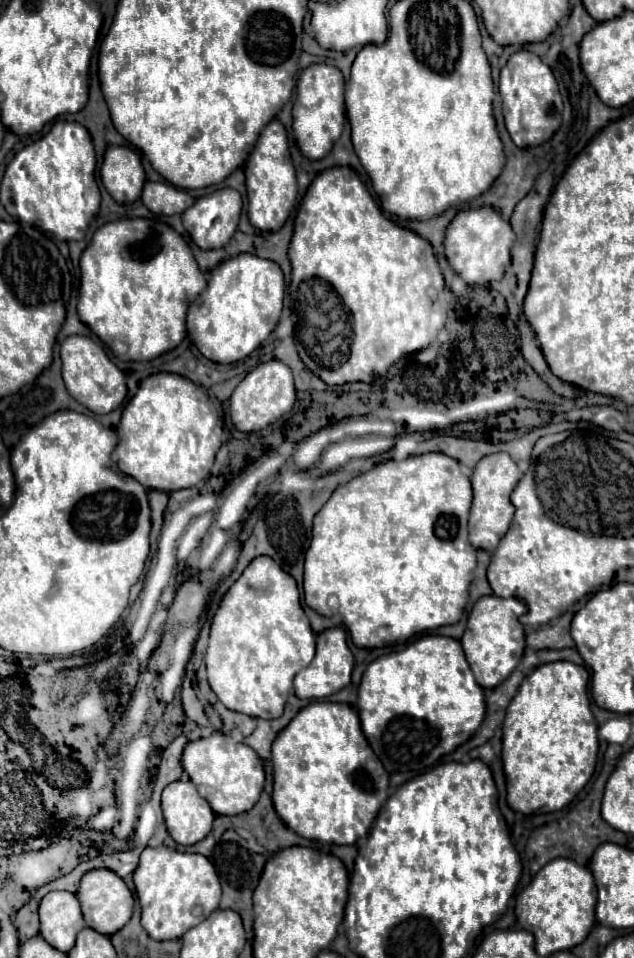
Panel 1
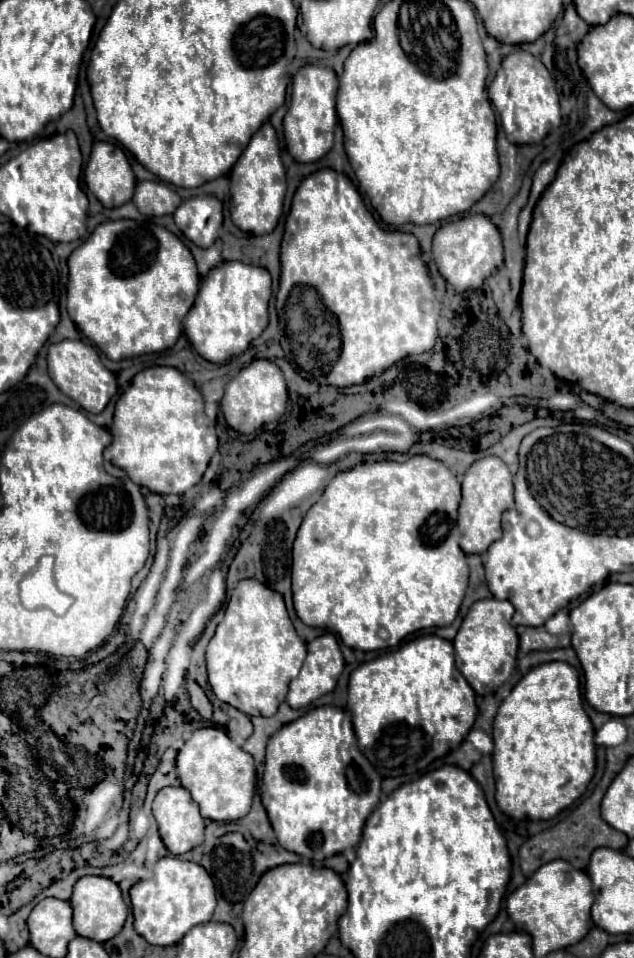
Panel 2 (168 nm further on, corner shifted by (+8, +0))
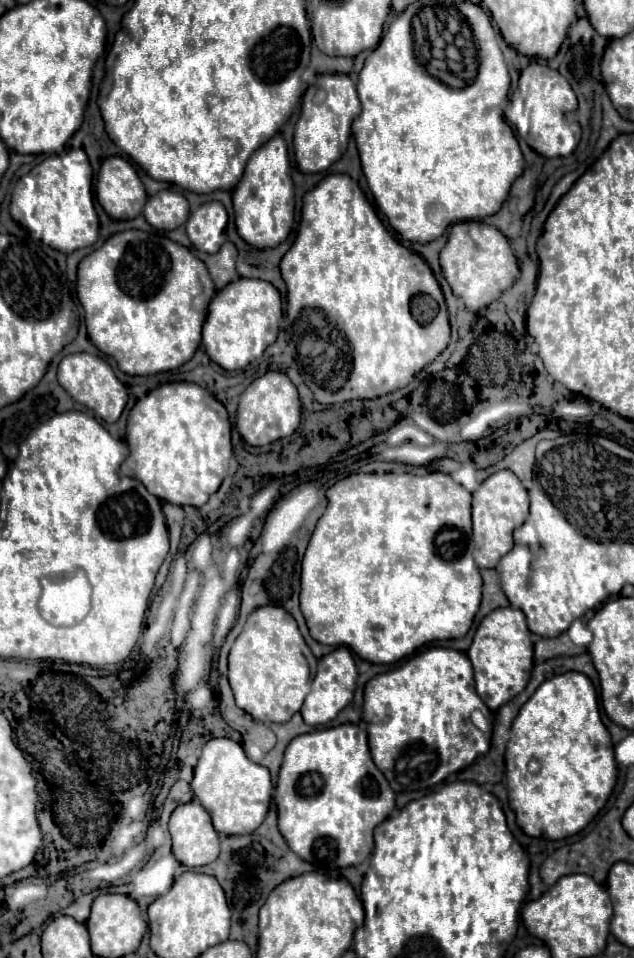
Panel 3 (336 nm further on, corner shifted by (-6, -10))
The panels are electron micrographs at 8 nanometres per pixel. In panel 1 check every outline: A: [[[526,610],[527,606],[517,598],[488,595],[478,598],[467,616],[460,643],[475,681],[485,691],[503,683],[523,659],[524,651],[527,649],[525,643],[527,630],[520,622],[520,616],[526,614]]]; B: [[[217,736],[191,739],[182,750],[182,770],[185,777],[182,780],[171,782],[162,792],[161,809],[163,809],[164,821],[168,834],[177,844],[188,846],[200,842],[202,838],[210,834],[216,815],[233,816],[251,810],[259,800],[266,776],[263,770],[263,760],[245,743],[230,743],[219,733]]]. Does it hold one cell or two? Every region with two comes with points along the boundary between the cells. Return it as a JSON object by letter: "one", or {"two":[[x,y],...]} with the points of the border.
{"A":"one","B":{"two":[[185,776],[208,803],[215,815]]}}

